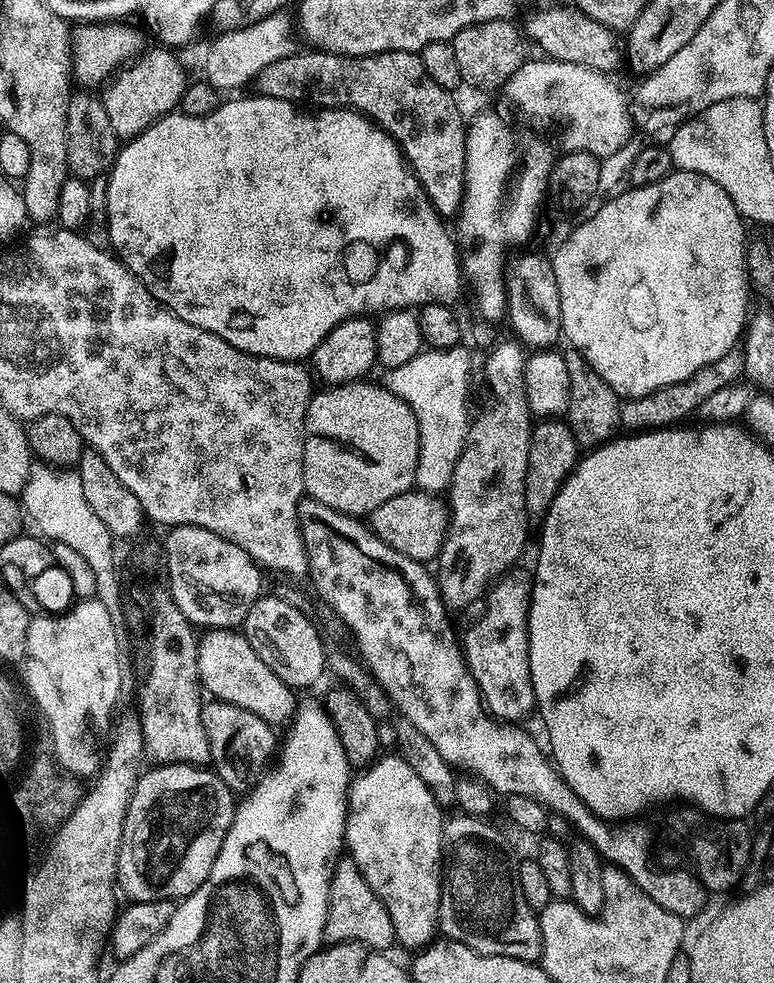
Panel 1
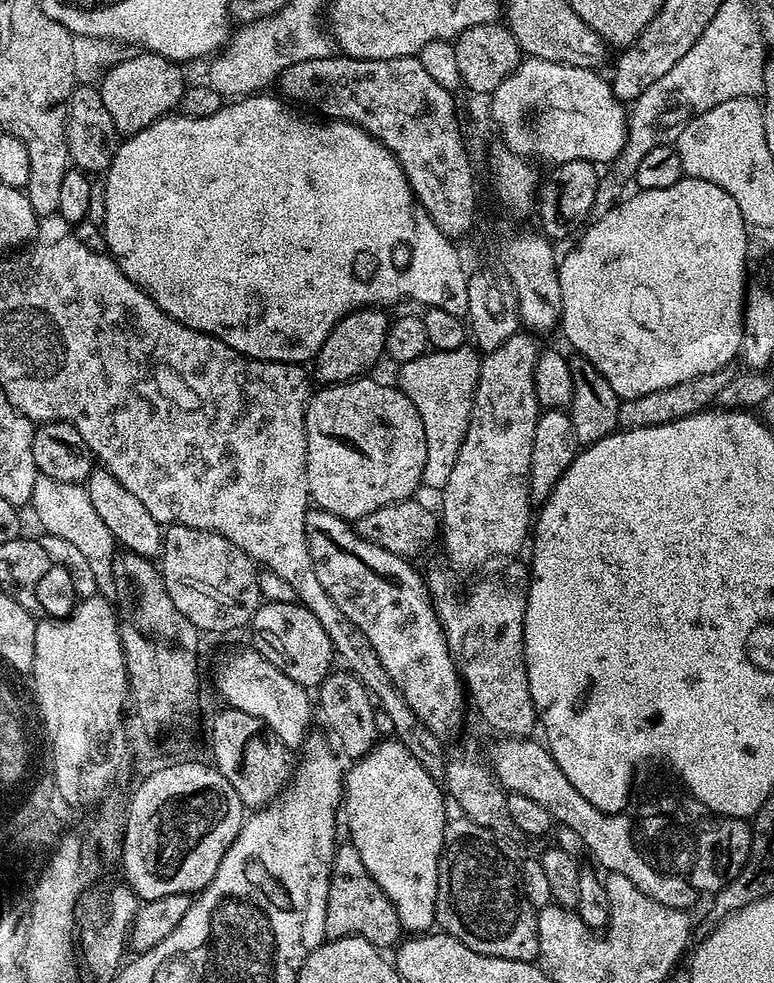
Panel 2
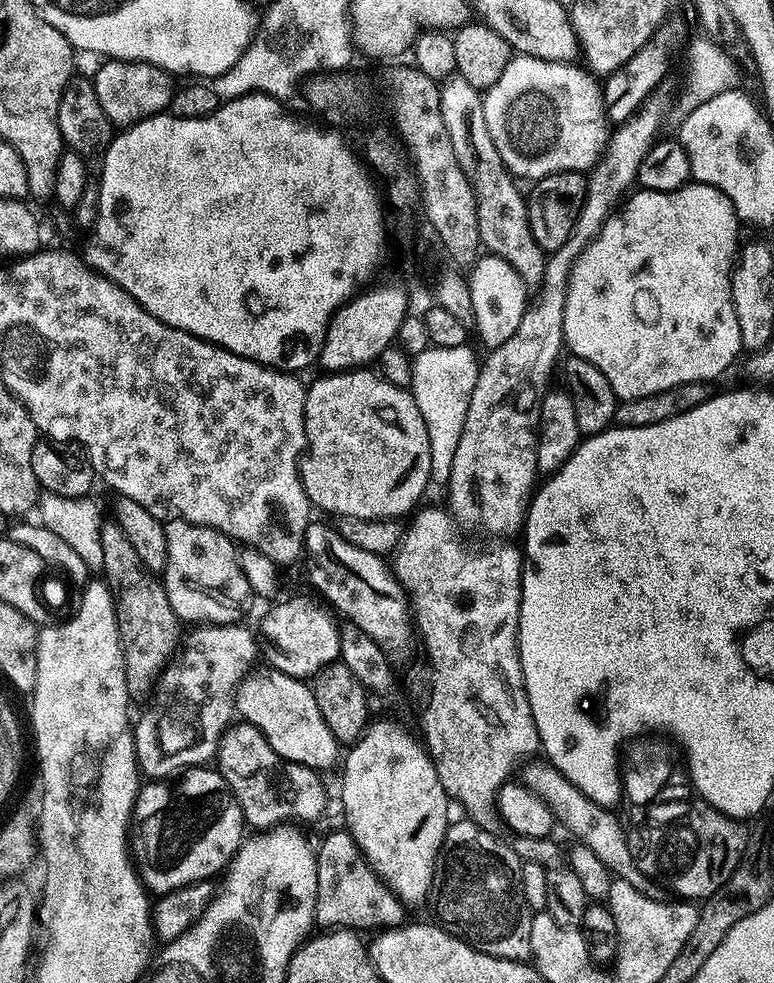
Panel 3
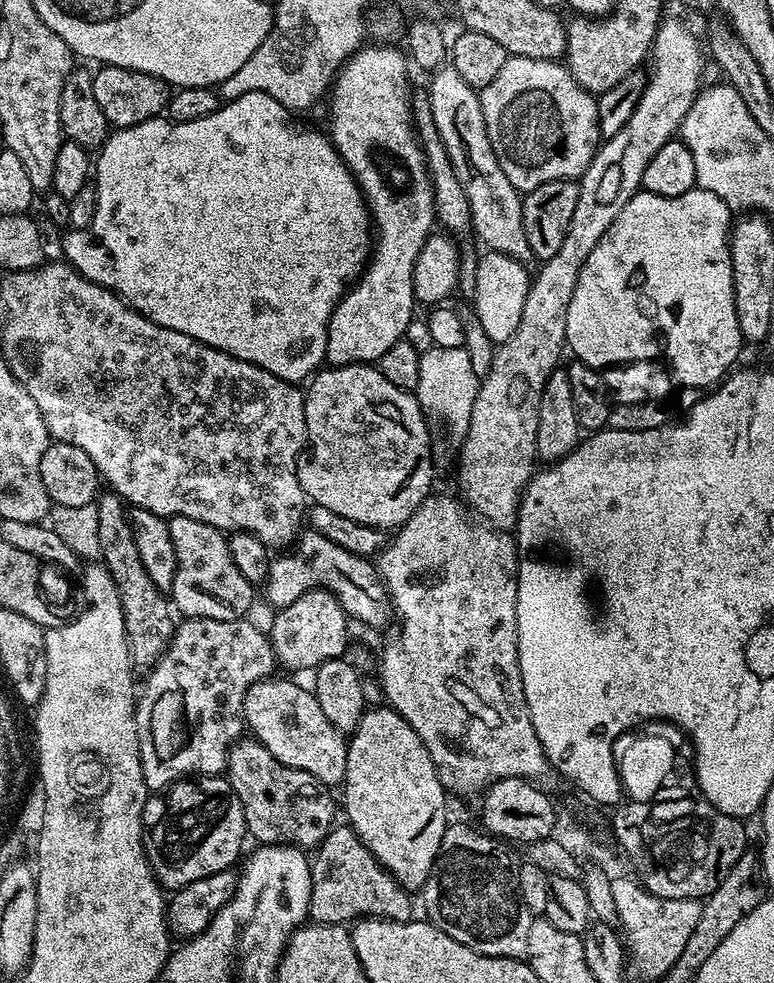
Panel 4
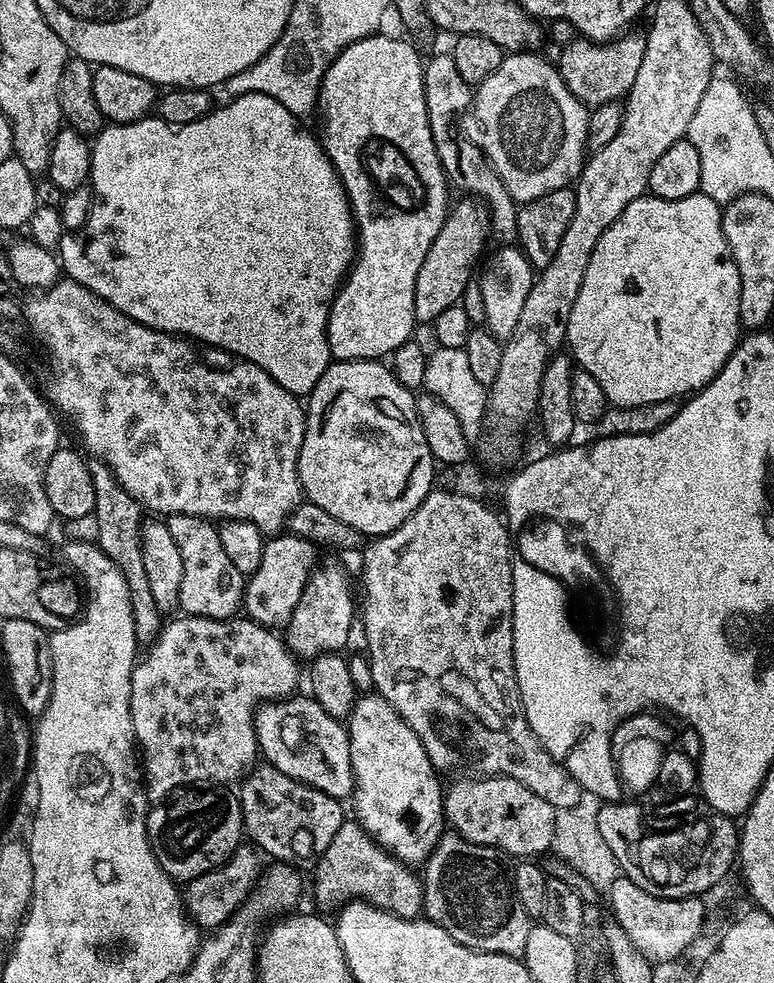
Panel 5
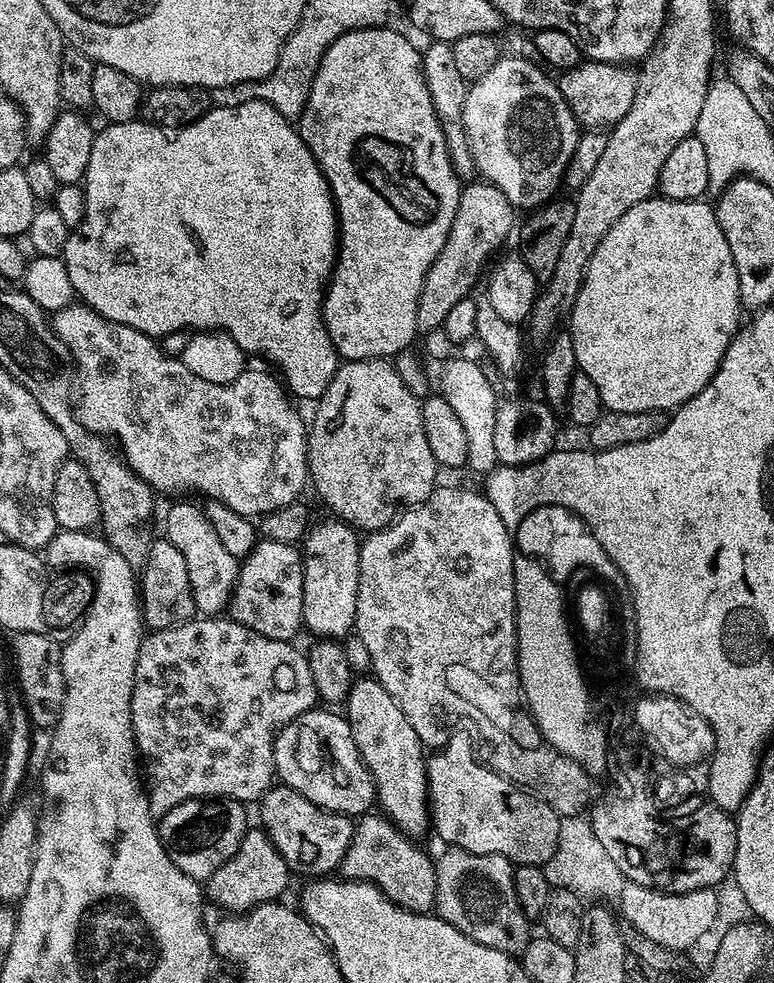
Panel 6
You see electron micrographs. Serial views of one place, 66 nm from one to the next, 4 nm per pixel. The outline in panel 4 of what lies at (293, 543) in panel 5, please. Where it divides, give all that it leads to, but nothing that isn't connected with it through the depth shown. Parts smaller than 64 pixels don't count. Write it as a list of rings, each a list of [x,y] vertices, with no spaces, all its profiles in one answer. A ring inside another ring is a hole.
[[[311,530],[299,537],[299,548],[301,560],[269,563],[266,587],[268,586],[268,600],[273,604],[273,609],[290,606],[290,602],[298,599],[305,590],[319,586],[336,597],[336,601],[353,621],[361,620],[372,628],[380,628],[388,619],[393,619],[394,609],[388,589],[380,578],[377,565],[371,559],[355,556],[350,550],[344,550],[326,536]]]

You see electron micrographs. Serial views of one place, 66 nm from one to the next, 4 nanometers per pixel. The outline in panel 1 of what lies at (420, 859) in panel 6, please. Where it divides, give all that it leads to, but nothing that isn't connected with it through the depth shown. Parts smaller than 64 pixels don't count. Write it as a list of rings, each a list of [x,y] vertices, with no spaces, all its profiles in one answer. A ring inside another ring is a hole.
[[[341,858],[332,875],[323,943],[328,946],[362,944],[374,952],[383,953],[387,953],[388,947],[396,944],[394,922],[390,922],[390,914],[386,914],[386,906],[382,906],[378,894],[370,890],[366,878],[362,878],[358,866],[351,858]]]

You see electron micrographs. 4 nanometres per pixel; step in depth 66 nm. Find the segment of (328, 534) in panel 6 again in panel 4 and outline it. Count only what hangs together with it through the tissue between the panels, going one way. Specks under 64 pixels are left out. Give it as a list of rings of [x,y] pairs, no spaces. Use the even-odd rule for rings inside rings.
[[[317,586],[305,590],[290,606],[279,609],[272,620],[270,639],[277,661],[288,668],[315,670],[322,662],[345,655],[350,617],[331,592]]]

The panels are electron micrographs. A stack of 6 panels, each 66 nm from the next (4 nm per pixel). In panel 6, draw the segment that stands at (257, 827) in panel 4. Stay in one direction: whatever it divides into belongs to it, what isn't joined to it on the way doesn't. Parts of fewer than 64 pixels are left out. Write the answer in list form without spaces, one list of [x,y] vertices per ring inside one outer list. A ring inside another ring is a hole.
[[[281,784],[273,785],[258,807],[261,827],[282,854],[291,873],[320,878],[339,869],[355,832],[355,821],[351,817],[326,811],[293,788]]]

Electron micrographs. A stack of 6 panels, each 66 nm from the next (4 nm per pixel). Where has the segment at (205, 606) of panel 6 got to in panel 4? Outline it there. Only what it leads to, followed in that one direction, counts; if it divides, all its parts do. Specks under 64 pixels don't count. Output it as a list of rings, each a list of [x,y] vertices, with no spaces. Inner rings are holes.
[[[173,516],[167,523],[176,555],[176,573],[170,589],[170,600],[175,611],[184,618],[197,616],[215,620],[239,620],[247,617],[254,585],[235,565],[229,537],[221,529],[194,518]]]

